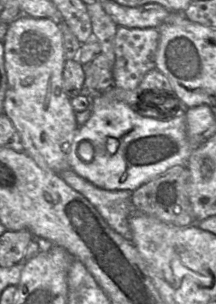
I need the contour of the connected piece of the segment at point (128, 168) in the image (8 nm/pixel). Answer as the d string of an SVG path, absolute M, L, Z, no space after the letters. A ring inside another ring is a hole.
M91 93L91 116L89 120L79 126L67 152L69 168L78 176L95 186L105 190L124 190L132 192L143 184L164 174L170 168L185 166L192 150L197 145L189 140L186 132L186 116L184 113L171 119L155 119L144 117L129 105ZM82 141L89 141L93 149L92 158L88 161L78 156L78 146Z

